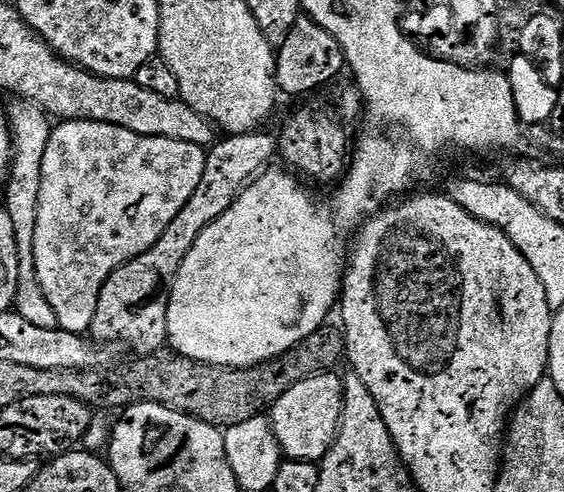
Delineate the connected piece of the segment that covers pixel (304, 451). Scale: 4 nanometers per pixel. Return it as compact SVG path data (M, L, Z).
M333 371L304 378L296 382L296 386L292 386L292 390L288 390L288 394L284 394L284 398L280 398L270 409L268 419L285 459L321 462L334 445L344 402L343 377L338 375L337 371Z

